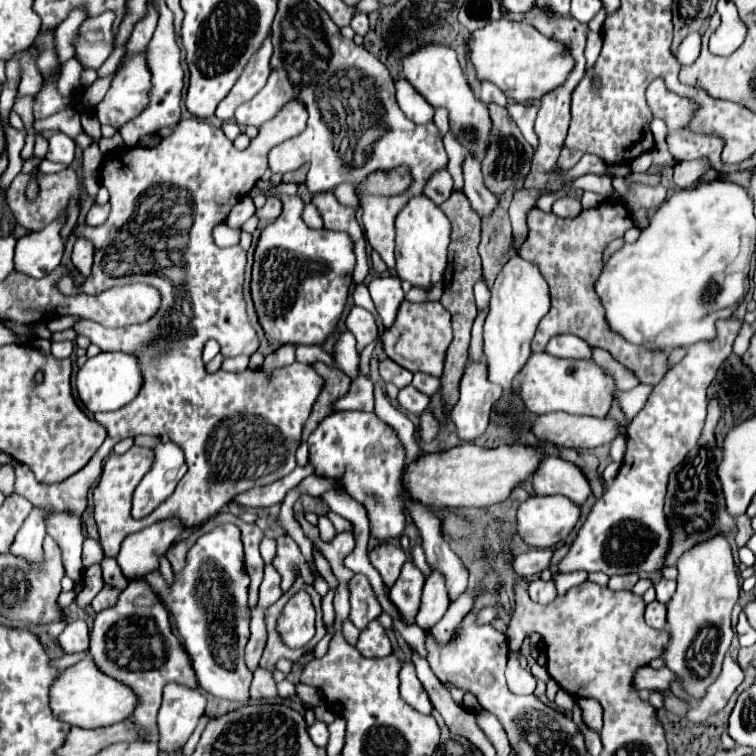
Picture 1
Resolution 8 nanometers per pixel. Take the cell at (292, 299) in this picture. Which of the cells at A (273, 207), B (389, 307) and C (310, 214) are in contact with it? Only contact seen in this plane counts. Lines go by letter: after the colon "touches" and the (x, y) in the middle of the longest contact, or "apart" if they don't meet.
A: touches (279, 214)
B: apart
C: touches (305, 221)

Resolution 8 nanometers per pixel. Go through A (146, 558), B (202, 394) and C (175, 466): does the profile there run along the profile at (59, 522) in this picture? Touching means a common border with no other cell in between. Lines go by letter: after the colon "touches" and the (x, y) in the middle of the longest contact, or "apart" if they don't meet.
A: apart
B: touches (64, 512)
C: apart

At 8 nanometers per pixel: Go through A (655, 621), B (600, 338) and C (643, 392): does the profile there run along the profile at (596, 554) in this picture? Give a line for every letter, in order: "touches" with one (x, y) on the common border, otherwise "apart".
A: apart
B: touches (661, 378)
C: touches (642, 407)

